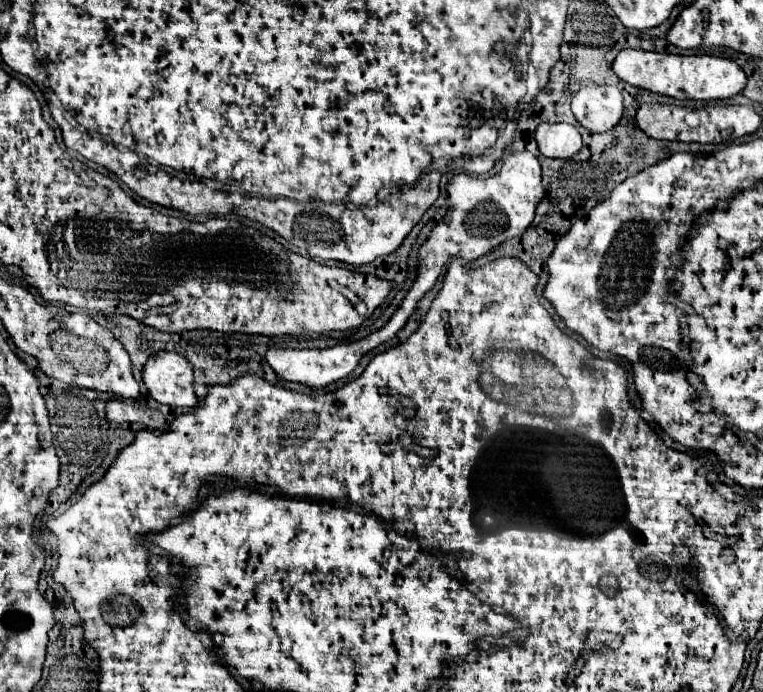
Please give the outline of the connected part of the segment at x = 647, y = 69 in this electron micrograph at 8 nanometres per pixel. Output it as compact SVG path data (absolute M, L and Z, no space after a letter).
M625 48L617 54L613 62L615 74L637 88L645 88L657 94L673 96L679 100L719 100L731 98L739 94L745 84L745 72L729 58L719 56L675 56L675 54L659 54L659 52L645 52L645 50L631 50Z

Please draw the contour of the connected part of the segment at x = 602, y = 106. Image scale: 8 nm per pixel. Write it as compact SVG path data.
M587 86L573 96L571 110L587 130L607 132L623 116L623 96L615 86Z

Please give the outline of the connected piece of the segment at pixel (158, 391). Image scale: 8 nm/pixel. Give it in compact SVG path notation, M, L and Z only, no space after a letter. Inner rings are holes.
M157 352L149 356L143 366L143 382L149 394L167 406L187 406L197 404L193 390L193 366L177 352Z

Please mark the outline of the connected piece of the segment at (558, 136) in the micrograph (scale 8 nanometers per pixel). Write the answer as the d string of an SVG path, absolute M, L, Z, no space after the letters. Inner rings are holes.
M539 124L535 130L537 146L549 158L573 158L581 150L581 134L571 124Z

